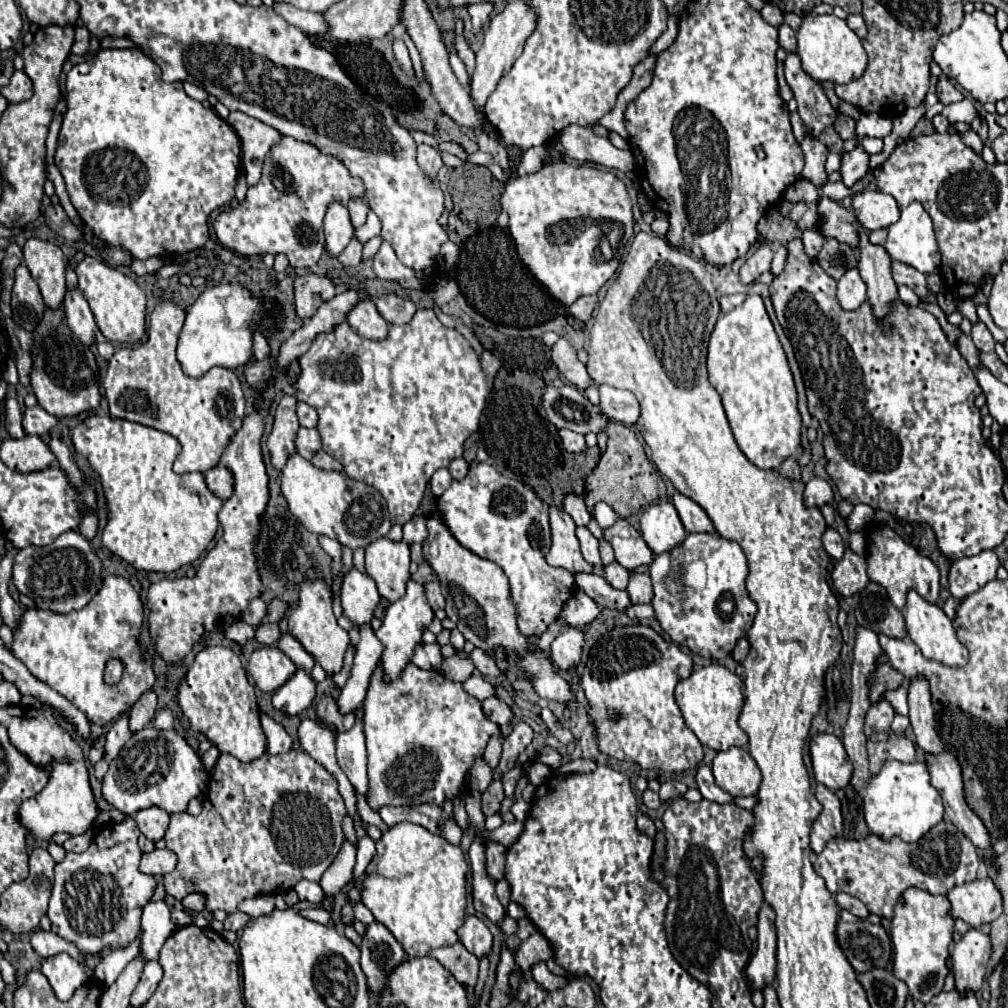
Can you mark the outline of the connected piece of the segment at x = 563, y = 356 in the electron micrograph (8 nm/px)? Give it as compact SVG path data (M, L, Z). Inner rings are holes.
M559 339L559 341L553 345L551 357L553 357L553 363L557 365L559 373L563 373L563 377L565 377L571 385L575 385L577 389L583 389L583 391L585 391L585 389L597 385L597 383L589 377L585 365L577 359L575 347L573 347L569 341Z

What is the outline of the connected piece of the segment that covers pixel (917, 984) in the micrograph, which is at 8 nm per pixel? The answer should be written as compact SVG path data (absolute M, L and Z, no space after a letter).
M907 889L903 893L905 903L895 907L891 925L893 943L893 975L907 983L909 995L915 1001L929 1003L939 991L943 991L945 977L949 975L947 959L951 949L953 919L949 917L949 901L945 895L929 895L921 889Z

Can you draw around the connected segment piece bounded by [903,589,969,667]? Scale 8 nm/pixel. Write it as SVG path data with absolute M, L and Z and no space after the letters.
M911 589L907 593L907 603L903 609L903 617L905 617L905 627L907 627L907 635L911 637L911 641L921 649L921 653L927 659L935 659L941 661L945 665L953 665L953 667L963 667L969 659L967 647L959 643L955 629L951 625L951 619L943 613L943 609L937 603L929 603L925 601L915 589Z

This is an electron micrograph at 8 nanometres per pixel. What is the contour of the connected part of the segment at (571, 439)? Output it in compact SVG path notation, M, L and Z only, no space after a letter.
M561 429L559 435L561 435L561 441L563 441L563 447L565 447L567 451L571 451L571 453L581 453L581 451L587 449L587 445L585 445L585 435L579 435L579 433L567 431L567 429Z

